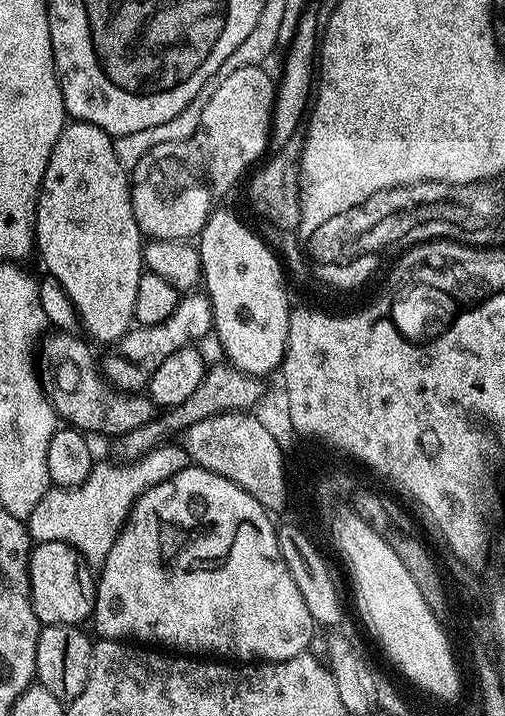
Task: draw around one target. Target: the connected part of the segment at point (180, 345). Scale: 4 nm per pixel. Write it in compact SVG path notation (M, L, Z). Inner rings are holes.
M193 290L181 295L178 306L166 322L154 326L141 324L128 329L126 335L115 345L114 351L120 356L108 356L102 360L102 371L111 383L119 386L123 391L135 393L148 387L148 380L154 378L154 370L170 358L178 350L195 345L204 335L211 333L212 303L203 291Z

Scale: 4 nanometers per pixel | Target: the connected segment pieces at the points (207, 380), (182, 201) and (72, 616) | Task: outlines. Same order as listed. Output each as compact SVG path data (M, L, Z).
M227 362L219 363L213 368L211 365L205 371L202 382L198 382L198 390L194 390L194 394L190 394L186 402L161 411L153 420L146 422L146 426L138 426L138 430L130 430L126 434L115 437L111 441L112 452L116 455L113 457L120 462L137 460L150 454L150 450L154 450L160 444L167 444L173 438L179 437L187 428L194 426L194 422L202 422L211 416L219 416L222 412L243 412L255 409L252 407L264 396L265 381L259 376L239 372Z
M242 66L242 70L237 70L236 73L229 74L226 78L226 82L222 82L221 88L210 97L210 102L207 104L206 110L202 110L202 122L198 122L198 130L194 130L194 134L190 138L186 138L182 142L162 142L162 146L154 146L154 150L142 154L138 166L131 169L130 187L132 190L132 209L134 210L134 218L138 222L140 231L145 237L153 240L187 241L199 237L200 231L206 226L206 222L210 218L210 214L215 212L218 205L223 201L220 199L239 182L240 175L242 175L244 171L247 173L249 169L265 155L268 147L269 129L272 127L272 114L277 90L277 81L274 79L274 76L272 78L271 74L267 72L268 70L269 69L264 66Z
M39 542L28 559L28 577L34 614L41 625L83 625L96 605L96 581L93 565L74 546L66 542Z

